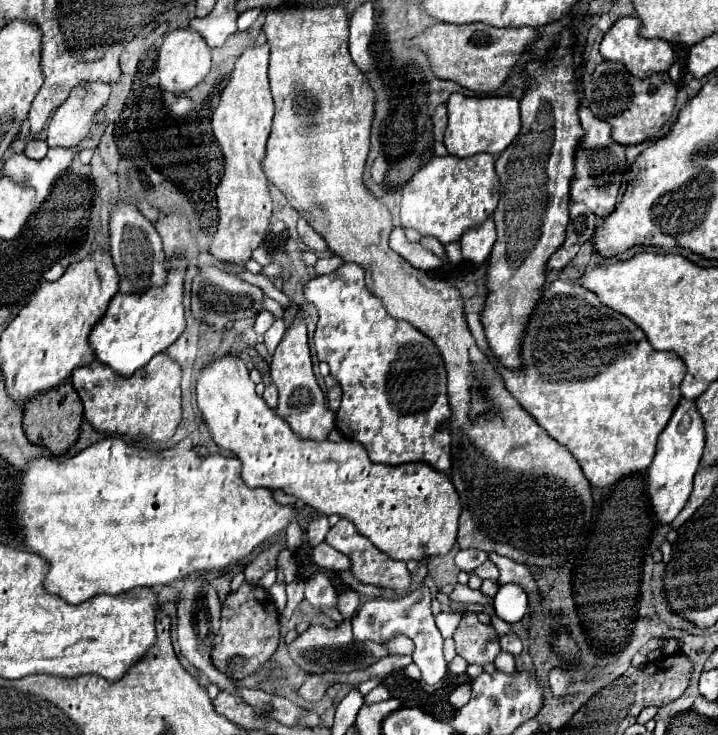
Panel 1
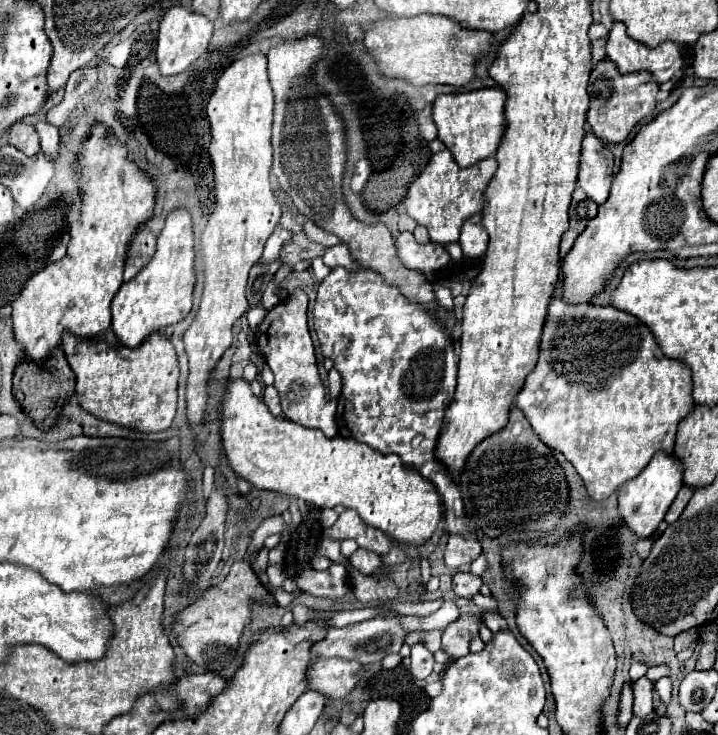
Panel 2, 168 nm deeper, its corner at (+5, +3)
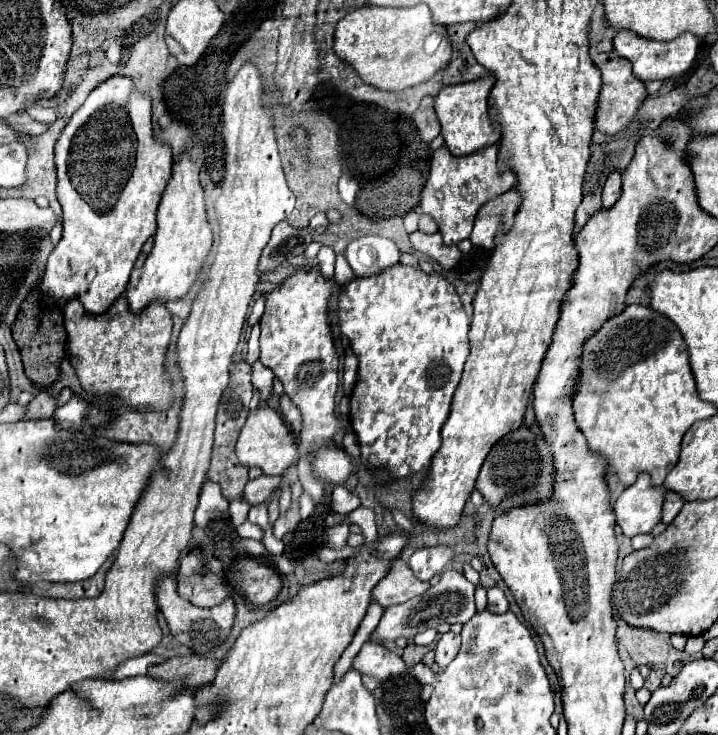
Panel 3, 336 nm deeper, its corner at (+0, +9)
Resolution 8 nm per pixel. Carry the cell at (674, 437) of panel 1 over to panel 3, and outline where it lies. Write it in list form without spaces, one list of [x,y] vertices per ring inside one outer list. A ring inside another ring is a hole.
[[[641,473],[637,481],[627,487],[613,505],[617,525],[621,527],[623,535],[633,537],[639,533],[649,533],[661,519],[663,495],[665,489],[653,487],[651,477]]]

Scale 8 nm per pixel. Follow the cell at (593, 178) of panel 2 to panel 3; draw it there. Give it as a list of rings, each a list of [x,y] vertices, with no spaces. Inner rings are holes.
[[[613,171],[603,187],[603,209],[609,209],[617,203],[617,199],[621,197],[621,175],[617,171]]]

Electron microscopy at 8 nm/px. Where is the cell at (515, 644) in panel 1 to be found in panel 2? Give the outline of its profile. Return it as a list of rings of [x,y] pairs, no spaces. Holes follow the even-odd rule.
[[[484,613],[484,625],[492,631],[492,633],[498,633],[502,629],[508,629],[506,621],[498,615],[498,613]]]

